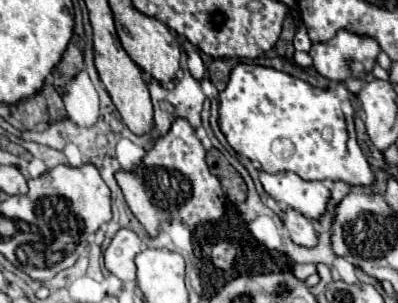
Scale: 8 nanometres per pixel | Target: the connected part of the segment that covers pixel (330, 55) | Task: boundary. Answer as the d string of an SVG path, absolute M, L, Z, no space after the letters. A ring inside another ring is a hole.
M340 29L336 33L334 39L330 41L322 41L322 43L314 43L310 49L310 57L314 61L316 71L336 83L346 83L348 79L364 79L366 73L370 73L378 61L378 53L380 53L380 45L374 37L370 35L360 35L354 33L350 29Z

